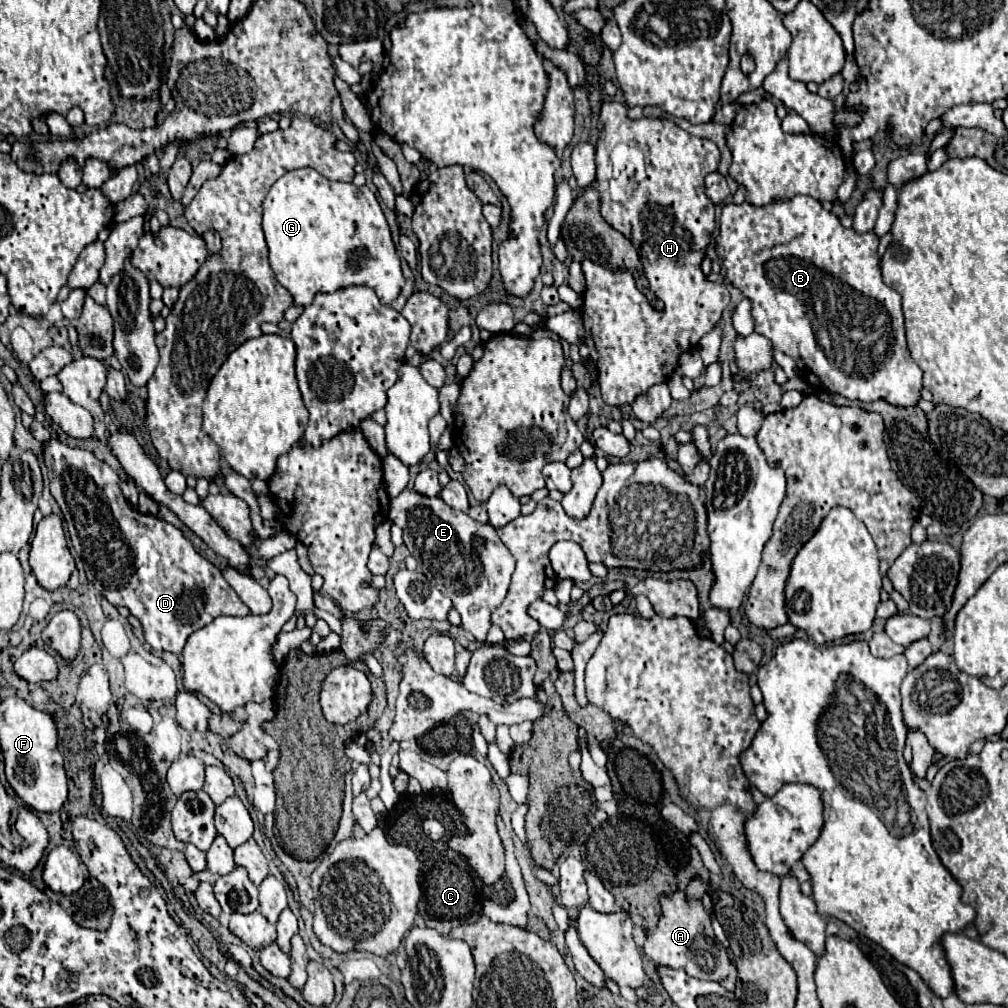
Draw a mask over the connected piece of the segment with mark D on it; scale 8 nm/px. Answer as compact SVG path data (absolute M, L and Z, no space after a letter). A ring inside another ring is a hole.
M53 439L45 443L45 463L51 471L49 489L67 521L71 545L85 561L85 571L87 565L89 571L99 571L99 573L87 573L87 579L111 605L127 607L131 615L135 615L141 621L145 641L151 645L151 649L171 651L179 655L187 643L187 637L197 629L209 625L215 617L221 615L243 617L249 613L249 607L237 597L237 593L227 583L223 573L203 555L199 555L191 545L191 541L175 525L153 515L143 515L125 501L119 489L119 475L105 461L99 461L91 451L79 447L71 449L69 445Z

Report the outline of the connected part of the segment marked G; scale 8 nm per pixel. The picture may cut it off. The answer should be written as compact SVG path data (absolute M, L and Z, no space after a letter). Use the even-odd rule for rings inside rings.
M311 167L287 171L273 183L263 201L263 233L269 247L271 269L277 281L293 295L295 305L305 307L317 293L333 293L351 285L365 285L377 293L379 301L391 305L405 283L389 225L377 197L367 185L355 187L353 183L329 181Z

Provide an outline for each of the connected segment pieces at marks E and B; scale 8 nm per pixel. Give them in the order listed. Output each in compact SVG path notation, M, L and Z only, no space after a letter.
M409 489L391 499L389 517L403 529L403 541L419 563L417 571L453 601L463 619L461 627L483 641L491 627L491 609L503 603L515 571L515 559L497 537L495 527L447 507L441 497L427 497Z
M795 195L789 201L775 201L775 203L765 205L765 207L755 207L755 205L749 205L749 203L741 203L741 205L729 203L729 205L725 205L723 211L721 211L721 235L717 239L717 255L721 257L721 261L727 269L725 277L733 283L733 287L741 289L741 293L753 303L751 313L753 313L753 321L755 321L755 331L765 335L767 339L771 339L771 343L777 351L783 351L789 357L793 357L797 361L799 375L809 385L813 385L815 389L823 389L827 393L839 393L843 397L851 399L851 401L857 399L857 401L863 401L863 403L871 403L871 401L877 401L877 399L885 399L887 403L891 403L895 407L913 407L921 401L923 371L911 359L909 349L907 349L901 297L899 297L899 293L895 293L893 289L883 285L883 281L881 281L877 245L879 245L879 239L875 237L873 231L857 235L853 229L843 229L839 219L833 213L825 211L817 199L813 199L809 195Z

